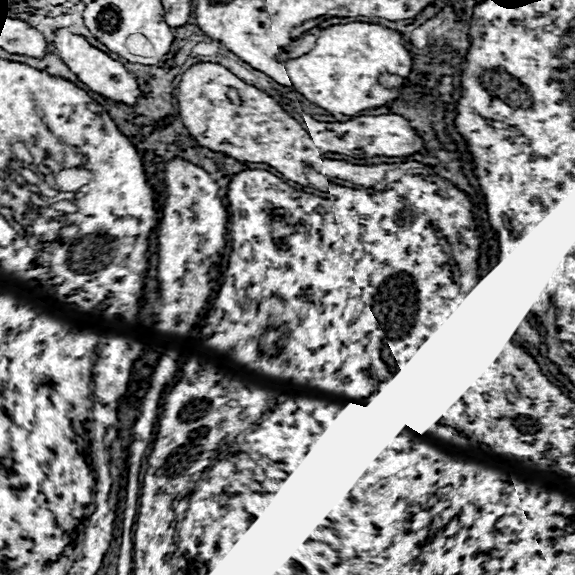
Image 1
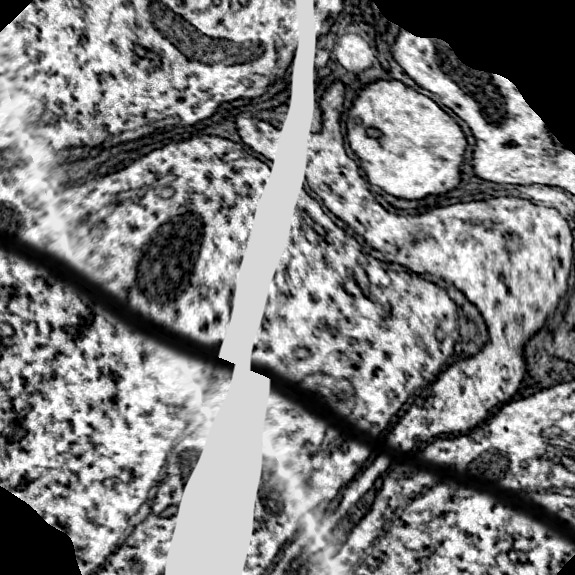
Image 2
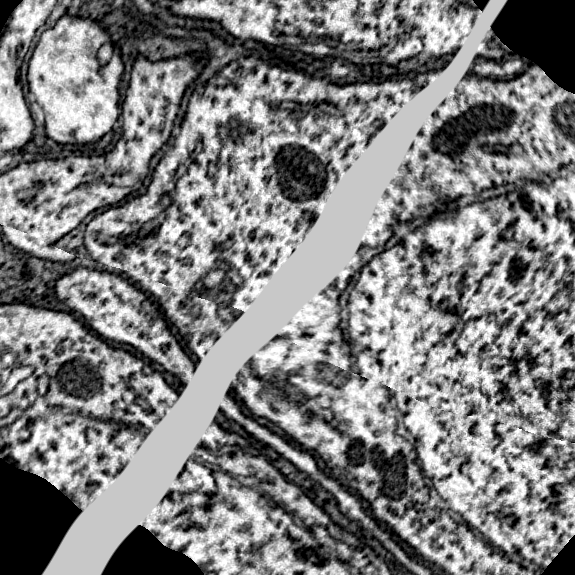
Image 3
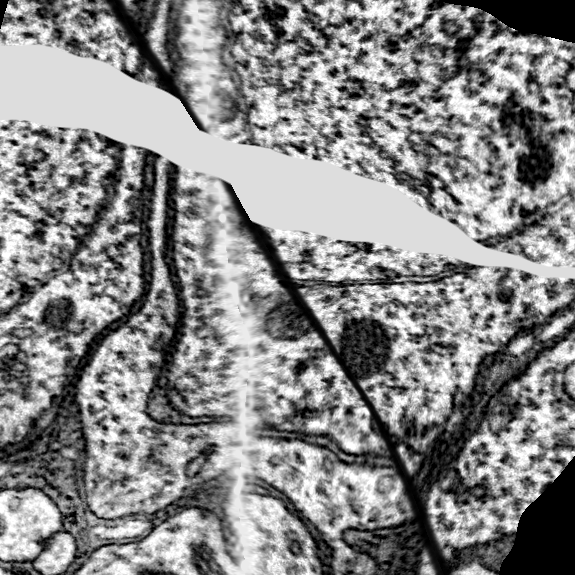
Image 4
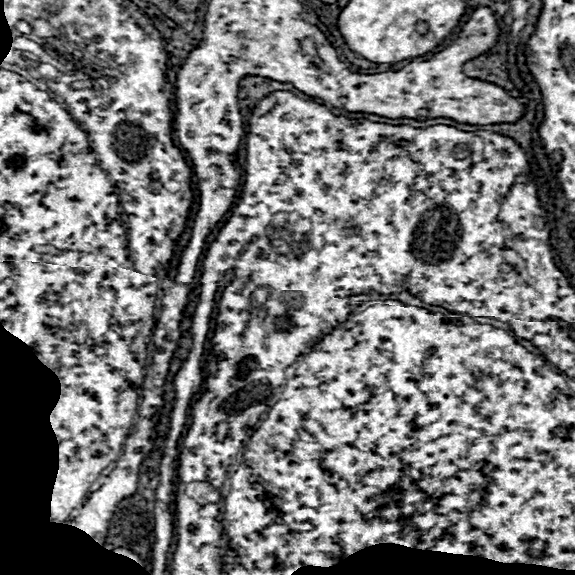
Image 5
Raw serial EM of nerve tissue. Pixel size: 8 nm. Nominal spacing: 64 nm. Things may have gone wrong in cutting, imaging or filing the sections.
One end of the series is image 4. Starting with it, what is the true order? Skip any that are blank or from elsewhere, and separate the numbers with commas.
4, 5, 2, 3, 1

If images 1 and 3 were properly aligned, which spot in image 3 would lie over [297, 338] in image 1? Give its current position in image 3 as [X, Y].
[231, 271]

